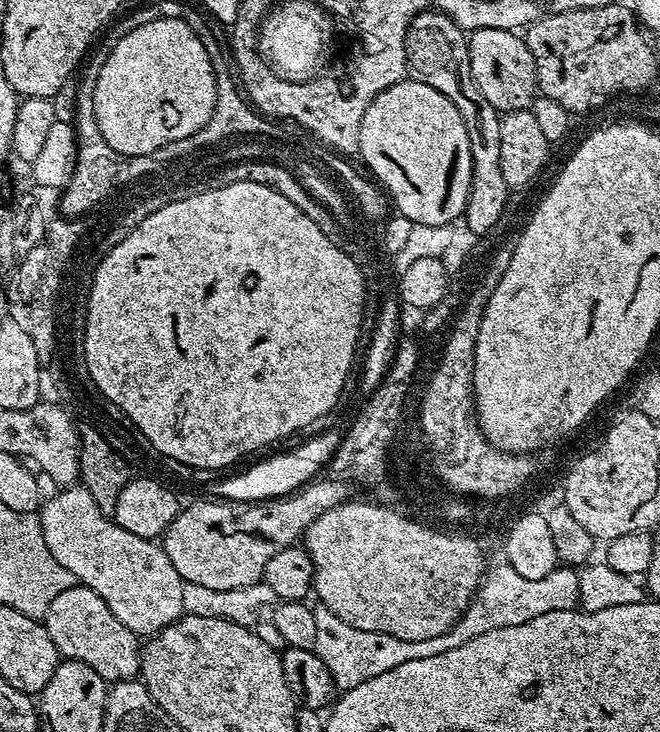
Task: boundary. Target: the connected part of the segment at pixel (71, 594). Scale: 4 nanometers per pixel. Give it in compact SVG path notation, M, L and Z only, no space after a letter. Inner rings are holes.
M83 586L62 590L62 594L50 602L42 623L61 657L86 662L90 670L98 670L104 681L119 682L139 677L141 641L135 632L114 618L110 606L106 606L106 602L102 602L94 590Z

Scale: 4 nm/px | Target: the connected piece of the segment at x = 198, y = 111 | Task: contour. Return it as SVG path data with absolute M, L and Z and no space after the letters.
M157 16L145 19L144 24L138 26L138 30L128 31L114 45L106 58L106 62L102 66L102 70L98 74L98 82L94 86L94 114L98 118L98 130L102 130L102 138L106 138L106 142L110 142L114 146L114 150L118 150L122 154L126 154L127 156L151 154L160 147L166 146L168 142L184 139L206 126L212 112L216 111L217 83L214 66L210 62L210 54L206 54L206 46L202 46L198 34L194 34L194 30L190 30L190 26L186 22L182 22L178 18L170 18L169 16Z

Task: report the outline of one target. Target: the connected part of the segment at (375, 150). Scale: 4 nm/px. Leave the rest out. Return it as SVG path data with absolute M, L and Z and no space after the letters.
M405 78L382 90L360 123L358 156L390 197L395 211L410 218L413 225L446 226L463 217L472 181L470 138L454 102L438 94L434 86Z

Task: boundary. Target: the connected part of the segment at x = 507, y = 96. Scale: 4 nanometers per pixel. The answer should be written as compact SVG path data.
M478 30L468 36L468 49L470 50L470 74L474 74L474 82L482 94L482 98L486 98L486 102L490 102L490 106L494 106L496 111L501 114L531 109L532 101L538 95L536 67L523 35L506 30Z

